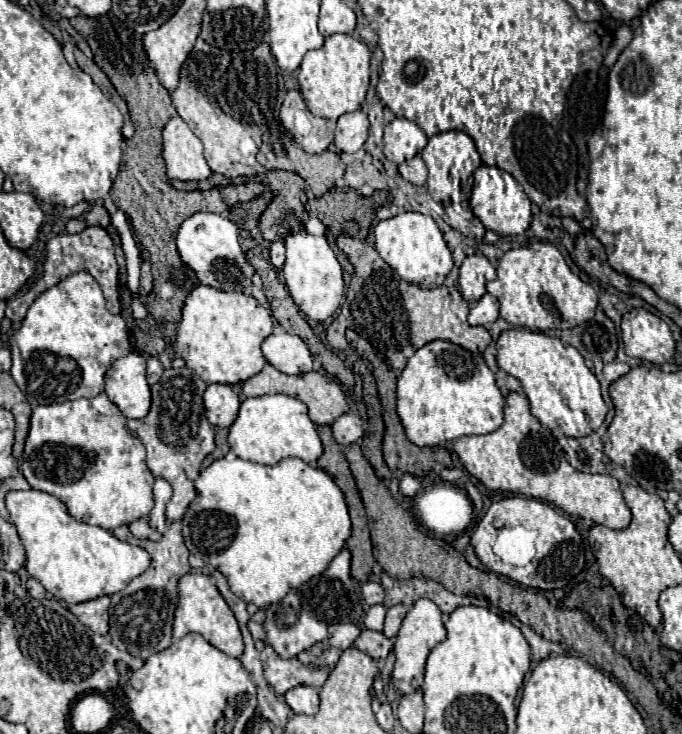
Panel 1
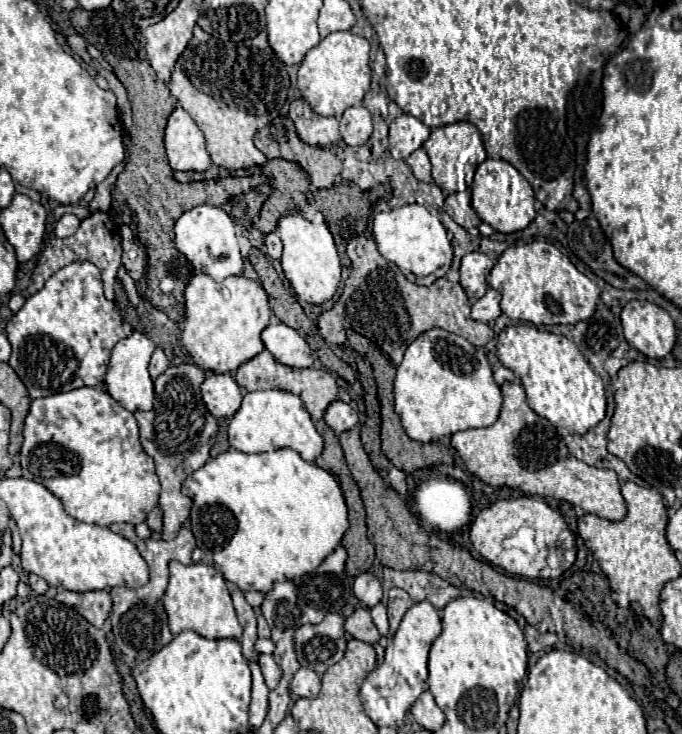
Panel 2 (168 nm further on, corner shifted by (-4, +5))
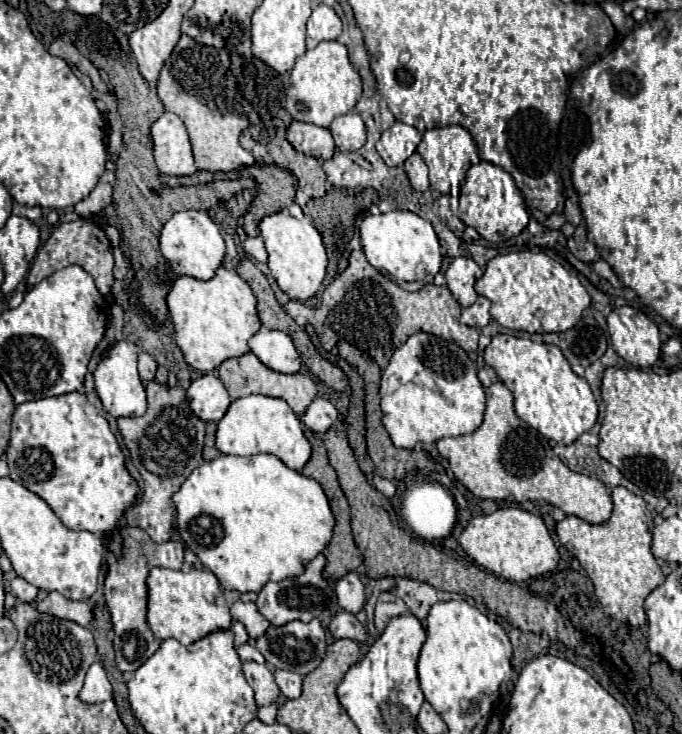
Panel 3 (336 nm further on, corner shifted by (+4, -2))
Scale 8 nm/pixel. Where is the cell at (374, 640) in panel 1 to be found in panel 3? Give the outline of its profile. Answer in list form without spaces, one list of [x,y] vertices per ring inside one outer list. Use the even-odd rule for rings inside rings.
[[[340,610],[328,624],[328,630],[334,638],[350,638],[350,640],[356,640],[356,642],[362,642],[366,640],[366,630],[364,626],[356,620],[354,614],[346,612],[346,610]]]

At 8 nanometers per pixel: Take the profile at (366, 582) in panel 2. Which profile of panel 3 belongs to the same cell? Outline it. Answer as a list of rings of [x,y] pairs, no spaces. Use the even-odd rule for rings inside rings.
[[[348,572],[336,582],[336,598],[338,598],[338,606],[352,614],[364,608],[364,600],[366,600],[364,586],[354,572]]]

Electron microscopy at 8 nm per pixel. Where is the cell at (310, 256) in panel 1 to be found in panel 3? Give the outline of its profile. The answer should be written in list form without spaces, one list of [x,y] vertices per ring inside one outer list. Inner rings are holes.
[[[293,203],[288,209],[290,214],[288,214],[288,210],[280,210],[280,212],[276,212],[276,214],[264,216],[258,228],[260,228],[260,236],[262,236],[262,240],[264,240],[264,246],[266,246],[266,250],[268,250],[270,274],[274,276],[274,280],[278,282],[278,286],[280,286],[292,300],[308,300],[308,298],[312,298],[312,296],[318,292],[318,288],[322,286],[322,280],[324,280],[324,276],[326,276],[326,264],[328,264],[328,260],[326,260],[326,250],[324,250],[324,244],[322,244],[322,236],[320,236],[320,232],[314,228],[314,224],[312,224],[310,220],[301,220],[302,218],[298,218],[298,216],[293,216],[294,218],[292,218],[292,210],[290,210],[290,208],[292,208],[294,204],[297,203]]]

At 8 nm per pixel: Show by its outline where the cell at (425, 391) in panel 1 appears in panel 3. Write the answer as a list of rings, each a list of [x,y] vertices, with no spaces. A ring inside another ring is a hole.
[[[412,334],[390,358],[386,370],[382,370],[380,382],[380,406],[384,412],[382,424],[390,434],[396,448],[414,448],[416,444],[430,444],[444,436],[464,436],[474,432],[484,418],[484,386],[476,376],[476,366],[468,354],[454,342],[438,338],[434,334]]]

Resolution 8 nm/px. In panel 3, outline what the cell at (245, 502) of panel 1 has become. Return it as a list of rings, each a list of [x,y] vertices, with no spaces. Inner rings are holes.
[[[220,454],[218,458],[198,466],[172,500],[178,512],[176,526],[182,542],[208,570],[214,572],[224,590],[260,592],[270,580],[278,582],[284,578],[294,578],[296,574],[304,572],[304,562],[320,554],[332,538],[334,516],[322,486],[296,470],[290,470],[280,458],[272,454]]]

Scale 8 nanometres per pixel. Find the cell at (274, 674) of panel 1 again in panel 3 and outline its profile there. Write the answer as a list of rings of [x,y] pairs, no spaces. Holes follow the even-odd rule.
[[[244,662],[244,676],[256,694],[258,706],[268,706],[278,700],[280,688],[276,686],[274,674],[268,666],[256,662]]]

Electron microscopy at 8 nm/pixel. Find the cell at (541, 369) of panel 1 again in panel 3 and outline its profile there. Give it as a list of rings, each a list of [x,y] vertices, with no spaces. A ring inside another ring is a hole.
[[[496,334],[484,350],[484,362],[496,370],[498,378],[514,394],[514,410],[516,410],[518,418],[522,422],[526,422],[528,426],[536,428],[546,438],[552,438],[558,444],[572,444],[580,434],[588,432],[596,424],[598,404],[594,400],[594,394],[592,394],[588,382],[572,372],[568,360],[562,356],[558,346],[538,344],[528,338],[516,338],[510,334]]]

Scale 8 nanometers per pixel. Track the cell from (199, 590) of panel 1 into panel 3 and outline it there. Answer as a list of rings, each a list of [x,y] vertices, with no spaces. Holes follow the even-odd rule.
[[[152,568],[148,574],[148,626],[158,640],[176,638],[180,644],[192,644],[204,634],[232,626],[230,608],[224,600],[218,578],[210,570],[168,570]]]

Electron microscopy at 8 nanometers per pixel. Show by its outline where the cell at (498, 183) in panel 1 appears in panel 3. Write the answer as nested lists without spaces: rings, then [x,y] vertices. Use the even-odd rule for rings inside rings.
[[[484,160],[472,166],[466,174],[466,182],[460,190],[460,214],[458,216],[466,226],[476,228],[476,232],[488,242],[504,242],[520,234],[528,226],[530,220],[524,198],[520,190],[516,188],[512,176],[500,166],[494,166]]]

